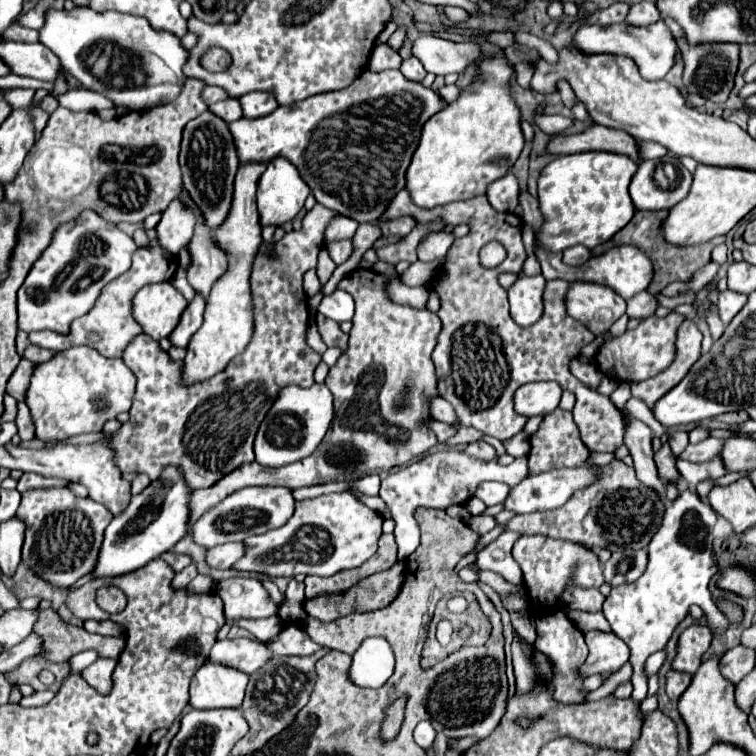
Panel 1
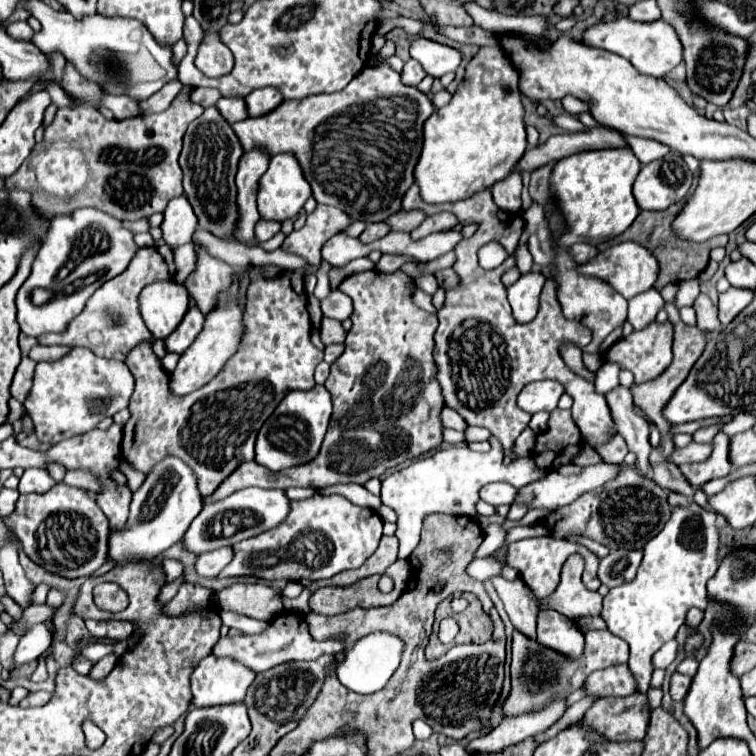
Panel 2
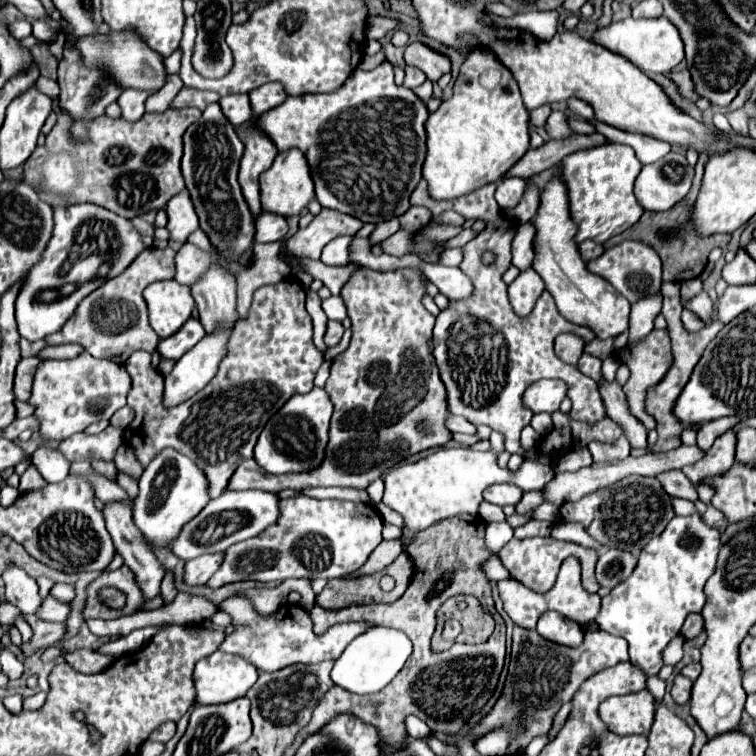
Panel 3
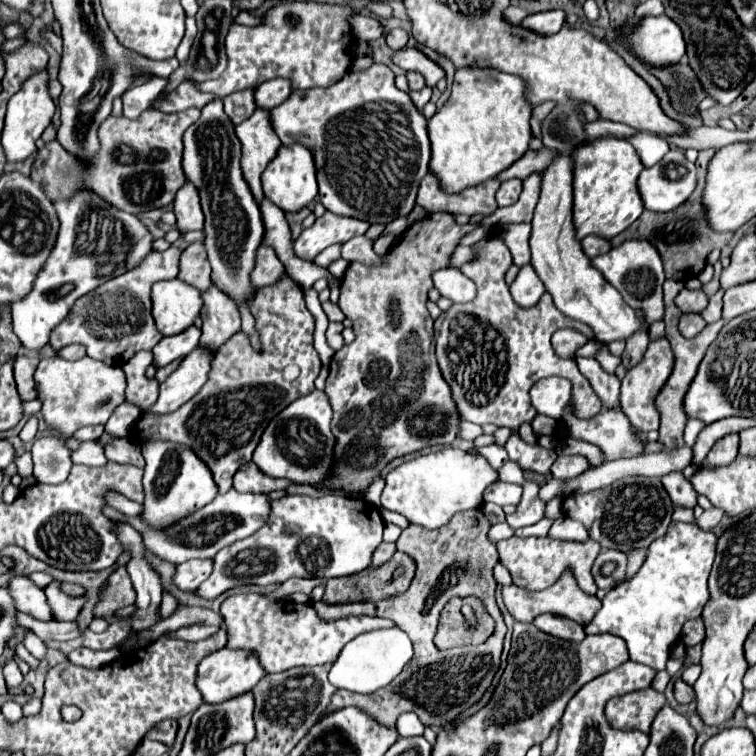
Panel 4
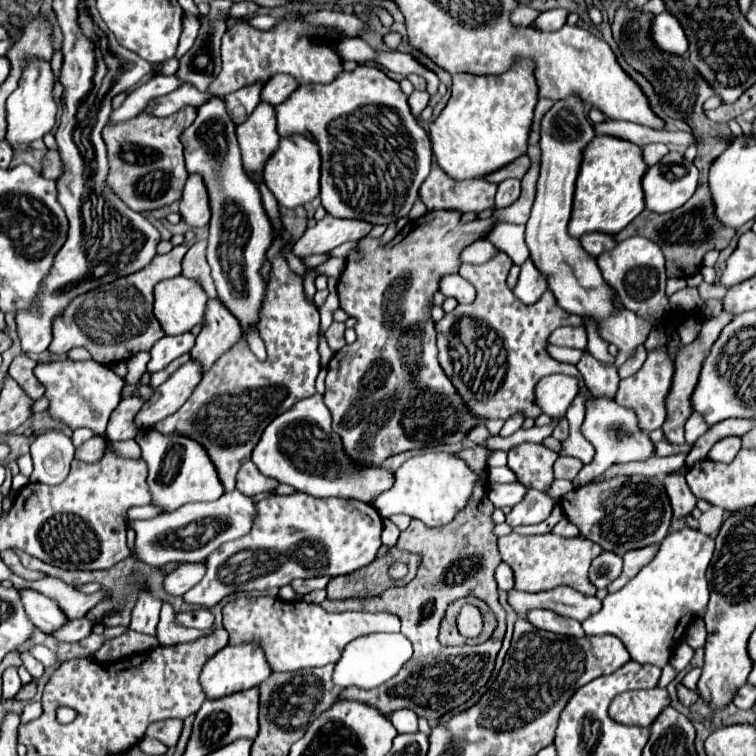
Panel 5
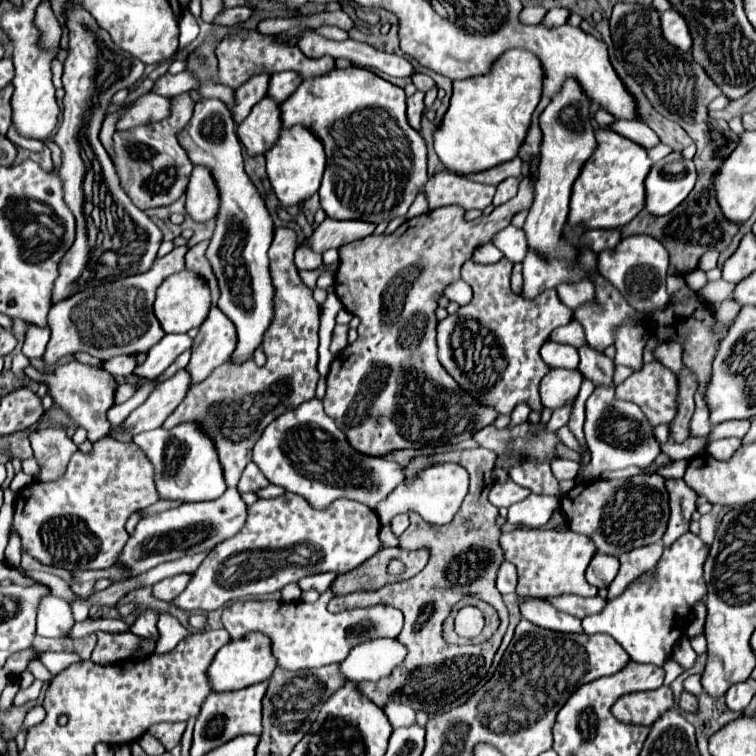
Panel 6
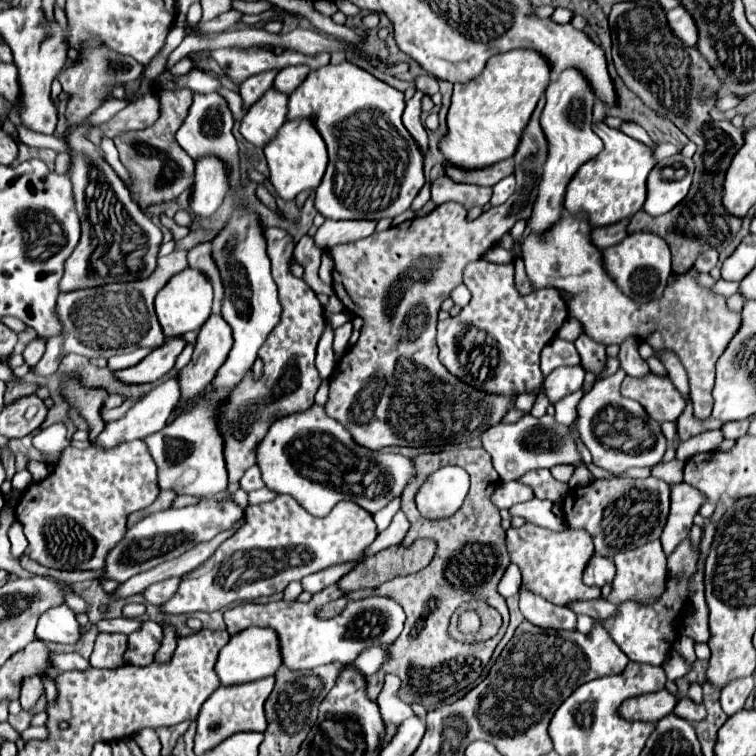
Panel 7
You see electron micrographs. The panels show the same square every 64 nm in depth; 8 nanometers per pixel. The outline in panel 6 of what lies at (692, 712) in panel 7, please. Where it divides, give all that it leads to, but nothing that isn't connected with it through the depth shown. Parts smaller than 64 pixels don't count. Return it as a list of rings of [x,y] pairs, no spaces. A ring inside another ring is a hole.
[[[682,692],[678,706],[680,706],[680,710],[684,710],[684,712],[696,712],[696,710],[698,710],[698,698],[692,696],[692,694],[688,694],[688,692]]]

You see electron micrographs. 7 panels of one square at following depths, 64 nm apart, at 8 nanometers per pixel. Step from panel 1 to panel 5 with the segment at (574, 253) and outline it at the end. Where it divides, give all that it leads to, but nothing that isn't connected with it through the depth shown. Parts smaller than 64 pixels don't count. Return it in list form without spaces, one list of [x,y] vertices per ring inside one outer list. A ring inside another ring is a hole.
[[[588,232],[584,236],[580,236],[580,244],[582,248],[590,254],[590,256],[600,256],[604,250],[612,250],[616,246],[616,238],[610,234],[600,234],[600,232]]]

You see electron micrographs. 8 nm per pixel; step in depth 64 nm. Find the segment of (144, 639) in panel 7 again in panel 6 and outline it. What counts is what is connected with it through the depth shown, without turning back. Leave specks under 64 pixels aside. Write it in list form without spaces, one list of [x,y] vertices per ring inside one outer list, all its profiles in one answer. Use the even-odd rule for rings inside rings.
[[[146,610],[138,616],[138,620],[132,624],[130,632],[134,636],[140,636],[140,638],[146,638],[146,640],[158,640],[158,628],[156,628],[156,622],[158,622],[158,616],[152,612],[152,610]]]

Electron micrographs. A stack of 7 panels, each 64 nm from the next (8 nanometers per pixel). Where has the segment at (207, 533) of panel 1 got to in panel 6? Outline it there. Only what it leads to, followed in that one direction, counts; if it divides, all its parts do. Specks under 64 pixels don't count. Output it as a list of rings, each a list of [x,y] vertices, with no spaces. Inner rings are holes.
[[[228,488],[220,498],[210,502],[194,502],[194,504],[186,502],[180,508],[172,508],[142,518],[134,534],[124,544],[120,556],[116,558],[116,564],[124,566],[132,576],[148,572],[150,568],[162,562],[214,548],[222,540],[240,532],[244,520],[246,520],[246,504],[242,502],[237,488]]]

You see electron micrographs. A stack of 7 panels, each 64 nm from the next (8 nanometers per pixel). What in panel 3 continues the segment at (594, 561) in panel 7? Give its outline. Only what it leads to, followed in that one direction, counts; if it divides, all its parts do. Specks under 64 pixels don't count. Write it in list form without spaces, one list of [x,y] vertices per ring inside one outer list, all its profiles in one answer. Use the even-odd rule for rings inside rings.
[[[604,550],[596,562],[596,580],[600,586],[614,588],[616,584],[624,582],[636,566],[638,558],[624,552],[624,550]]]

